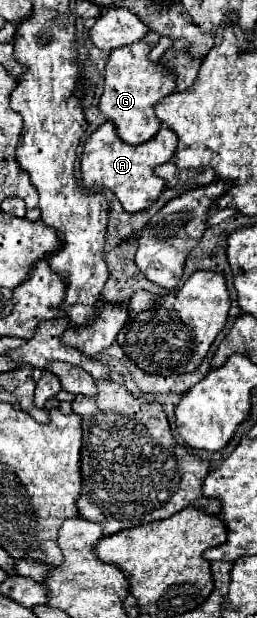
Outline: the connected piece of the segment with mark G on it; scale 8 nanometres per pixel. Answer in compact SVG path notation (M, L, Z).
M134 43L120 49L114 49L106 63L104 77L104 93L100 97L100 111L104 117L114 121L118 137L130 145L142 145L150 141L158 129L162 127L160 119L154 113L154 105L158 99L174 93L174 71L166 71L160 61L150 61L148 55L154 45Z

